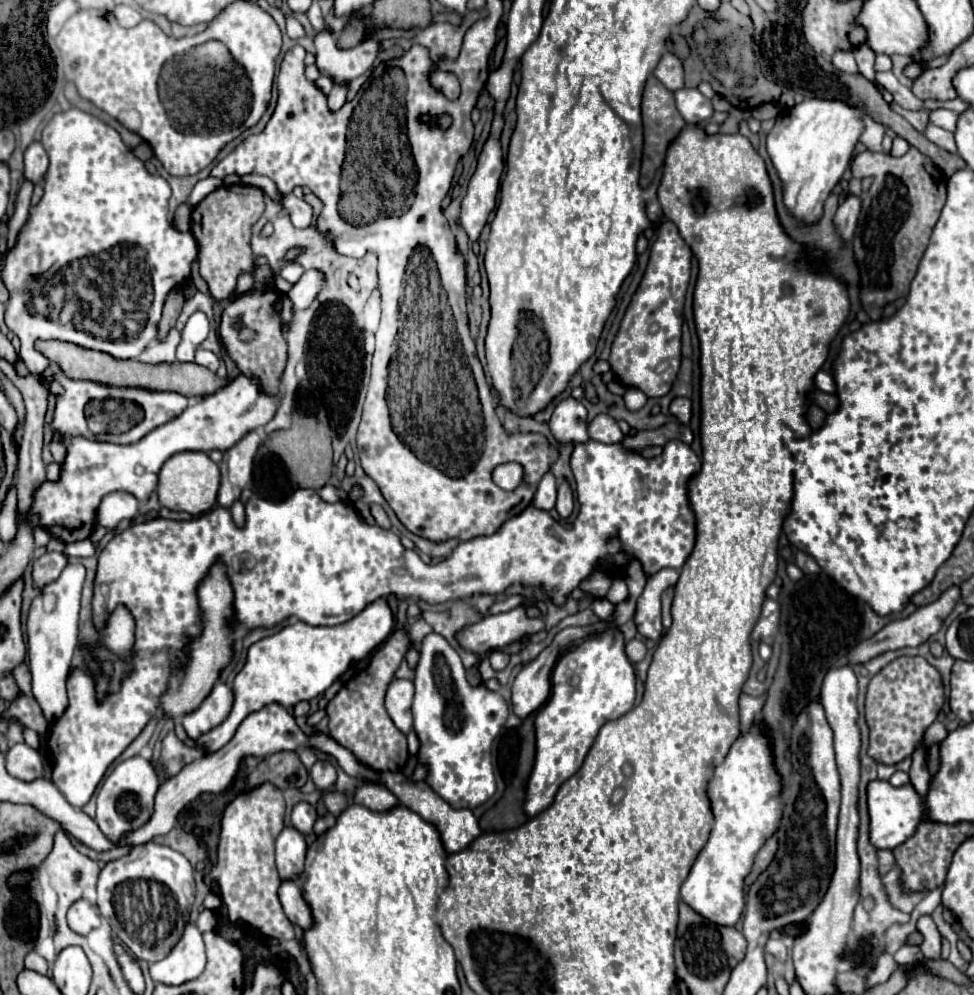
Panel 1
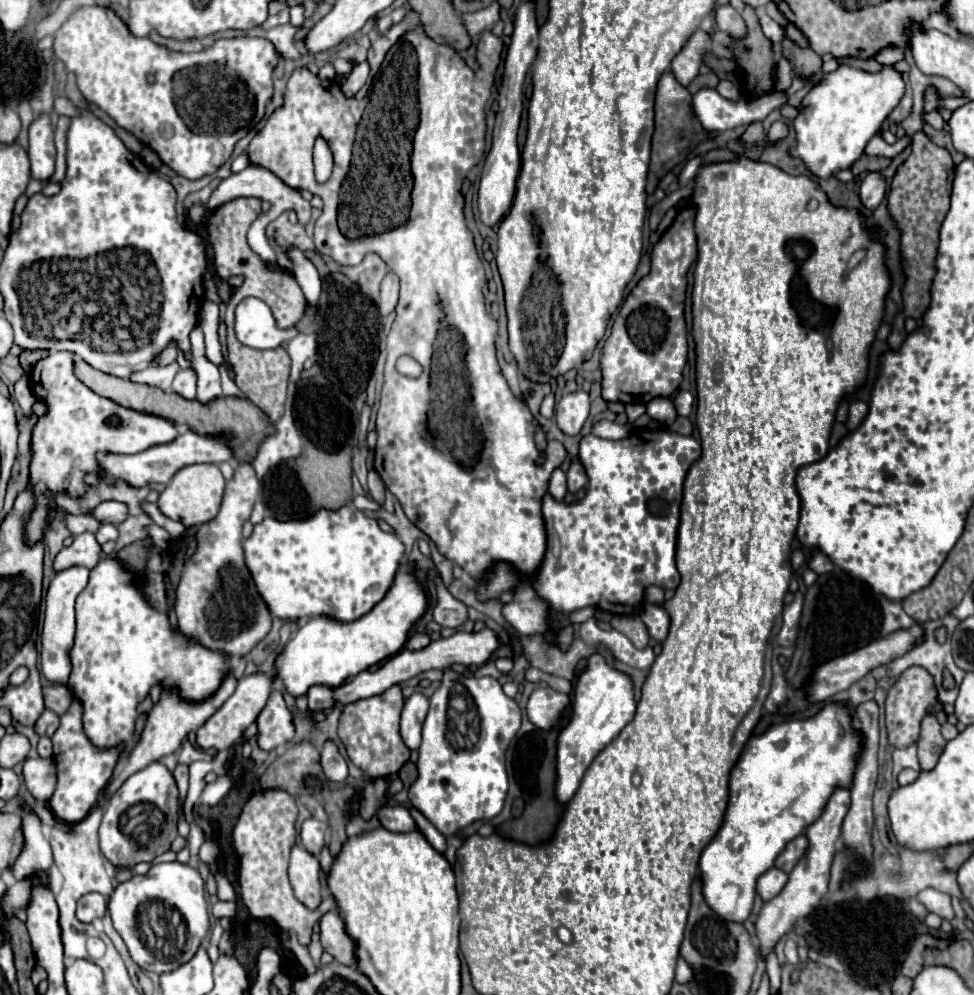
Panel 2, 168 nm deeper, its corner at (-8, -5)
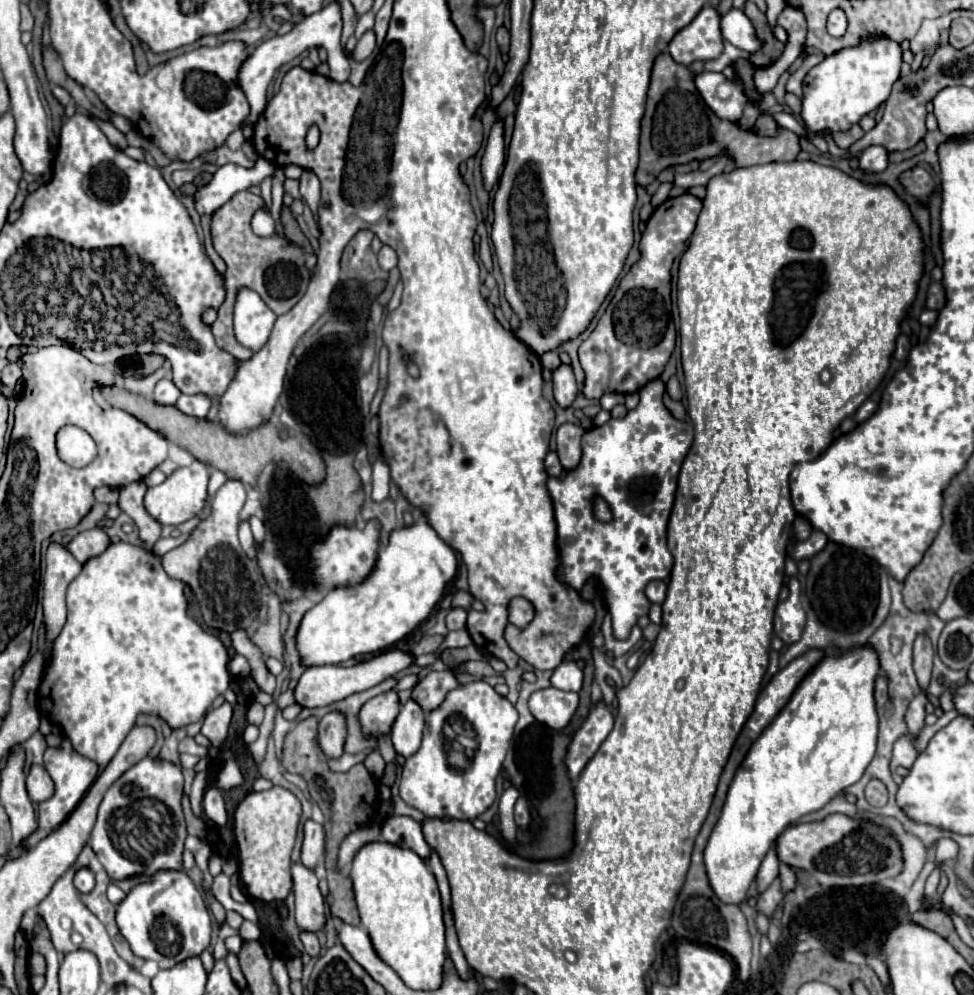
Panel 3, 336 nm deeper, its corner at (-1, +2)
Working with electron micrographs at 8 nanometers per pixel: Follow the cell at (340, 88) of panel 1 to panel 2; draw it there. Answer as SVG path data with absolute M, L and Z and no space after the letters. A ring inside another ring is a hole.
M367 60L365 62L357 62L353 72L347 76L347 82L341 86L343 94L345 96L355 96L355 92L365 84L367 76L369 76L369 62Z

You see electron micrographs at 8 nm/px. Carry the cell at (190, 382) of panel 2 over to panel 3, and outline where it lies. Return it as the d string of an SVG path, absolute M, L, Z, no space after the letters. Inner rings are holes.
M162 379L158 381L156 389L154 389L154 401L160 405L174 405L180 397L180 389L174 385L172 379Z

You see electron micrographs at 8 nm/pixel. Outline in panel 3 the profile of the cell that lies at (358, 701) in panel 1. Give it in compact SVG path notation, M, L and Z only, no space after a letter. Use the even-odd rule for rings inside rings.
M394 691L380 693L368 699L358 711L358 721L366 737L384 737L390 733L392 723L400 711L400 701Z

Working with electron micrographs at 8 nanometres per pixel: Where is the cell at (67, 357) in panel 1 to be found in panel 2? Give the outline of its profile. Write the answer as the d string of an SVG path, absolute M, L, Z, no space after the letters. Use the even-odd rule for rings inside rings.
M77 360L77 378L89 386L95 394L109 398L125 408L137 410L137 412L145 412L145 414L153 414L153 416L161 416L169 422L173 422L175 426L179 424L187 424L195 434L201 436L221 436L227 440L229 448L233 450L233 456L239 462L253 462L257 456L257 448L259 444L273 434L273 422L269 420L269 416L265 412L261 412L253 402L249 402L247 398L239 400L239 398L217 398L213 400L213 404L197 404L197 400L181 400L181 396L177 396L175 392L163 392L151 386L143 386L143 384L135 384L131 380L121 380L117 376L105 374L95 370L93 366L85 364L83 360Z

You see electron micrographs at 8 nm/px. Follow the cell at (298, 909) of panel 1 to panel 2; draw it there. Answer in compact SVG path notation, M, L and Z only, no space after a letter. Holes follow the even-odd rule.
M335 910L327 912L321 918L321 944L337 962L357 966L357 942L347 934L345 922L339 918Z

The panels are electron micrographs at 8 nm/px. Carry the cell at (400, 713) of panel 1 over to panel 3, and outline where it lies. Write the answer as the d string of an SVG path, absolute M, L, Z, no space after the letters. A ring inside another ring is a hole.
M410 699L406 705L402 705L392 727L392 745L396 753L404 757L414 755L422 741L422 729L424 729L424 709L414 699Z

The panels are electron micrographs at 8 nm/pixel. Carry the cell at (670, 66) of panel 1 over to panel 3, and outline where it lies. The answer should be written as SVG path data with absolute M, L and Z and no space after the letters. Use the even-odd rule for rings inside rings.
M706 5L694 21L680 29L674 39L668 45L668 51L672 59L680 65L690 65L694 61L706 61L706 59L716 59L724 45L722 45L722 35L720 35L720 15L716 13L714 7Z

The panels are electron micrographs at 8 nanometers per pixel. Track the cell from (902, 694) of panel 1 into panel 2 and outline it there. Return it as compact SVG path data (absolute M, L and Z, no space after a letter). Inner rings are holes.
M909 668L909 672L905 672L891 688L889 698L887 698L887 732L889 732L889 742L893 746L909 746L911 742L915 742L919 738L919 724L923 720L923 716L929 712L929 708L933 712L937 712L941 708L939 700L937 700L937 692L933 686L933 678L927 670L923 668Z

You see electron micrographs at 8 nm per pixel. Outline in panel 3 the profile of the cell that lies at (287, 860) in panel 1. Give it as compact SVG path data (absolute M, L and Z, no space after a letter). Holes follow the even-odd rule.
M292 861L292 881L296 897L296 923L304 931L318 931L324 927L324 897L318 889L318 877L300 861Z

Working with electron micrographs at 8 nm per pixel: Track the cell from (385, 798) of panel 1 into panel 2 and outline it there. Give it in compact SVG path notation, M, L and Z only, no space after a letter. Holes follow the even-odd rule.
M381 806L377 810L377 818L381 820L381 824L391 830L391 832L411 832L411 830L419 830L415 820L411 818L411 814L401 808L401 806Z

